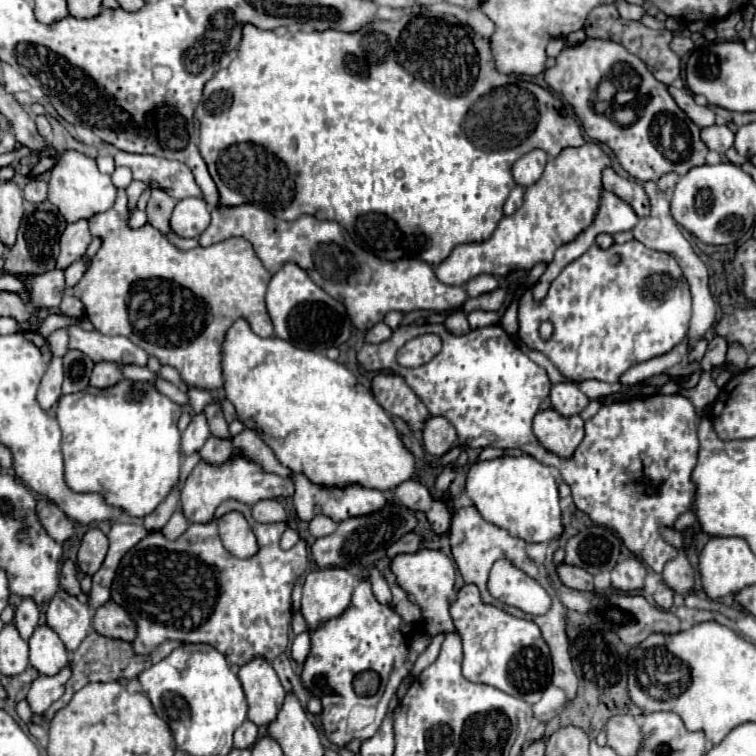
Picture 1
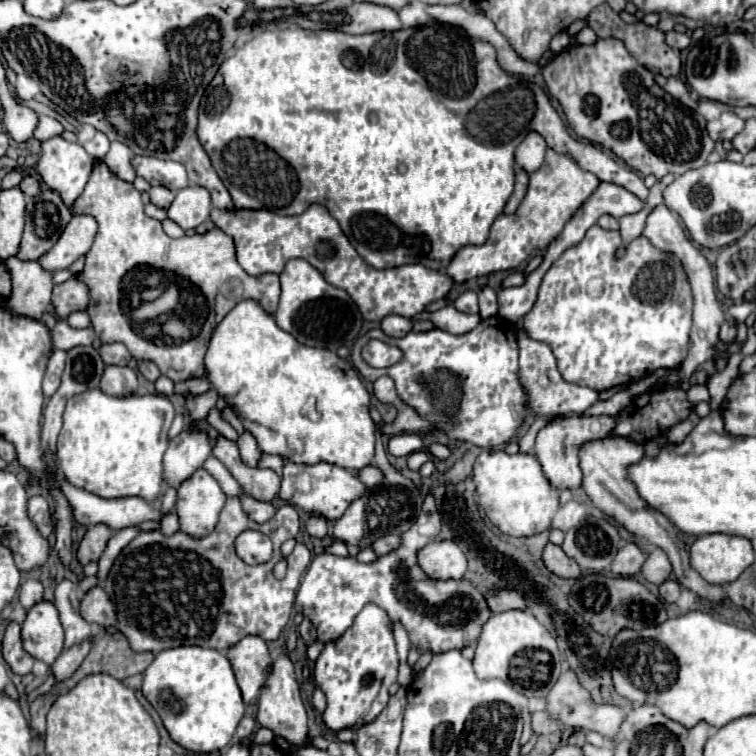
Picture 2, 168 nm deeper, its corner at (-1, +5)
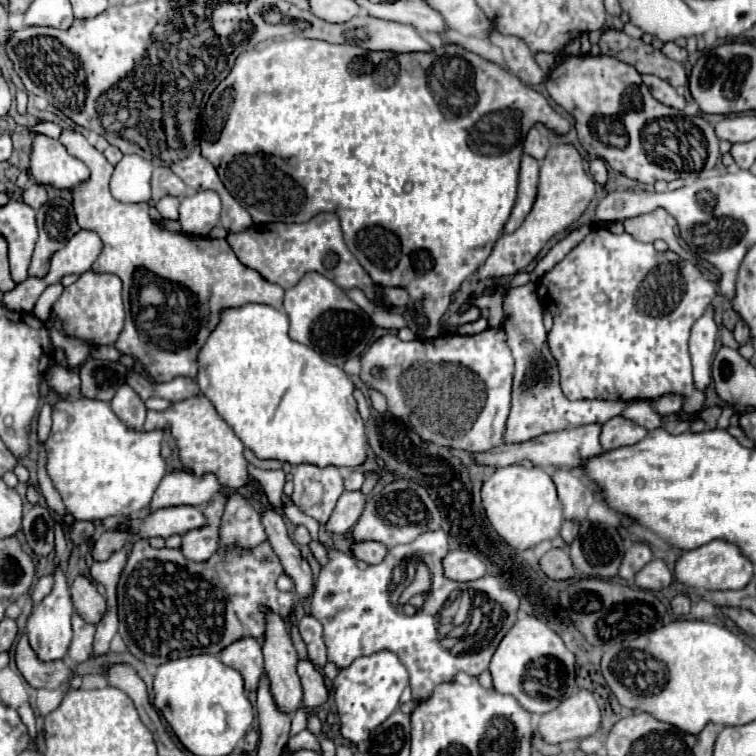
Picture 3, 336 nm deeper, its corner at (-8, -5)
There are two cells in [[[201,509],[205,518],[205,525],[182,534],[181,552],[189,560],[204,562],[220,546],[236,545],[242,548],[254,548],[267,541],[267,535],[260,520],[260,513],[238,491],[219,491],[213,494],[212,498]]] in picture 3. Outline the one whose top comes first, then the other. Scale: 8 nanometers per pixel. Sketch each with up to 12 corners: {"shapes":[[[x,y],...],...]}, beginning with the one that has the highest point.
{"shapes":[[[225,490],[202,506],[205,525],[182,534],[181,552],[204,562],[220,548]],[[229,491],[220,546],[254,548],[267,541],[258,510]]]}

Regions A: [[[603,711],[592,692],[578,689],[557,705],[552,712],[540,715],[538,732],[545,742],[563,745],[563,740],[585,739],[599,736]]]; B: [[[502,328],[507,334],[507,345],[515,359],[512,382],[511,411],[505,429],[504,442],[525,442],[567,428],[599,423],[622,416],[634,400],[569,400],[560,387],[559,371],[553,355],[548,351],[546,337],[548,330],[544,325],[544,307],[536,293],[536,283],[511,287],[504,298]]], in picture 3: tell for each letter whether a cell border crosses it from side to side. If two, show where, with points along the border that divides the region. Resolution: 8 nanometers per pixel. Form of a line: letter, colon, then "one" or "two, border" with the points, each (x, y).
A: one
B: one

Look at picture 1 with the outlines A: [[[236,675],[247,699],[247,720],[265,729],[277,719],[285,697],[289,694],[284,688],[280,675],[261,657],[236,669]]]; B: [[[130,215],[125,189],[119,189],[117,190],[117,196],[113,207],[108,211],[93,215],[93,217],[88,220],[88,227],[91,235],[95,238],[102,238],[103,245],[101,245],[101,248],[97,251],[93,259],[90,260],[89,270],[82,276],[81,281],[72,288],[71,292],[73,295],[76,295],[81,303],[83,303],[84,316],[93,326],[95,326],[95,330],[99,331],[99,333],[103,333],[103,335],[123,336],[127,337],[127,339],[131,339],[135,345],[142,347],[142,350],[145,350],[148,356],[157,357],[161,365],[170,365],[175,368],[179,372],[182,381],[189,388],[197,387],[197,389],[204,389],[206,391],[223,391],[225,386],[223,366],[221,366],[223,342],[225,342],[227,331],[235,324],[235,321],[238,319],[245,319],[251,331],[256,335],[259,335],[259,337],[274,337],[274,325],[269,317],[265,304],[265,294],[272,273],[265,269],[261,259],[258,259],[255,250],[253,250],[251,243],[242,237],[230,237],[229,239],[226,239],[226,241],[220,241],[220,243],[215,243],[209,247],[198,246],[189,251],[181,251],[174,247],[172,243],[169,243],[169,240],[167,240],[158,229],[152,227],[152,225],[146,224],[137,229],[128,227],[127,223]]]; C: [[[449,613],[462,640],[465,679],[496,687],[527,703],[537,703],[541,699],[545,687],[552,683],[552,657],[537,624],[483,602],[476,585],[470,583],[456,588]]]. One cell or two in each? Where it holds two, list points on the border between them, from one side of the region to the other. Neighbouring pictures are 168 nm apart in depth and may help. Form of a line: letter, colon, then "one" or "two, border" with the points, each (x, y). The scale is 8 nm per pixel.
A: one
B: one
C: one

